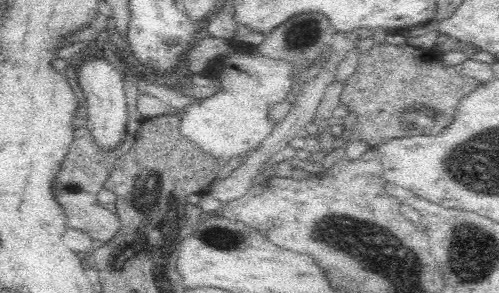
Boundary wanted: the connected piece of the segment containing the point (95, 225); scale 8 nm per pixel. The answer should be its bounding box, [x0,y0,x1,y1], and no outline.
[54,126,135,244]

